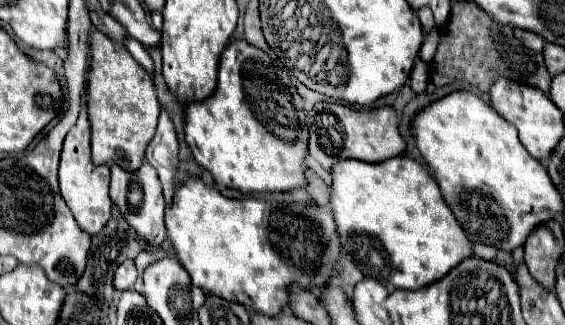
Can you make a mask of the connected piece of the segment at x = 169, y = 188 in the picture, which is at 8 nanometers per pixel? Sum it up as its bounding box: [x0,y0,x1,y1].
[145,108,179,204]

